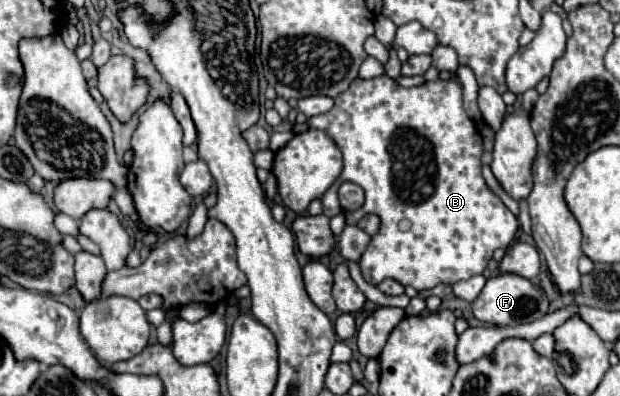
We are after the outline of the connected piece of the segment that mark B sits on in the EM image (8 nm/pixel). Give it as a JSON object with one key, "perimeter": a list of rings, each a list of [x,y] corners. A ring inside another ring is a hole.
{"perimeter":[[[380,75],[380,77],[372,77],[372,79],[354,79],[348,87],[348,91],[344,91],[344,95],[338,95],[334,99],[334,107],[324,113],[324,115],[316,115],[316,117],[310,117],[308,119],[308,127],[316,127],[316,129],[322,129],[326,131],[334,141],[336,145],[340,147],[342,155],[344,155],[344,171],[342,175],[334,181],[334,185],[324,193],[322,197],[322,207],[324,207],[324,215],[326,217],[334,217],[338,213],[344,213],[346,217],[346,225],[358,225],[358,221],[368,215],[368,213],[374,213],[380,217],[382,225],[380,225],[380,231],[372,237],[366,253],[362,255],[360,259],[360,271],[362,271],[362,277],[366,283],[370,285],[380,285],[384,279],[392,277],[396,281],[400,281],[402,285],[412,285],[414,289],[422,291],[422,289],[432,289],[436,287],[438,283],[456,283],[456,281],[462,281],[462,279],[470,279],[478,273],[482,273],[488,265],[488,261],[492,259],[492,253],[498,249],[498,247],[508,247],[512,241],[514,241],[514,235],[516,235],[516,229],[518,229],[518,217],[500,201],[498,195],[494,195],[484,177],[482,177],[482,163],[480,163],[480,149],[482,149],[482,137],[480,133],[476,131],[472,119],[466,115],[464,107],[462,107],[462,85],[456,81],[434,81],[434,83],[424,83],[420,87],[402,87],[396,79],[388,77],[388,75]],[[344,181],[352,181],[356,185],[360,185],[366,193],[366,201],[360,209],[356,211],[344,211],[338,203],[338,187],[344,183]]]}

